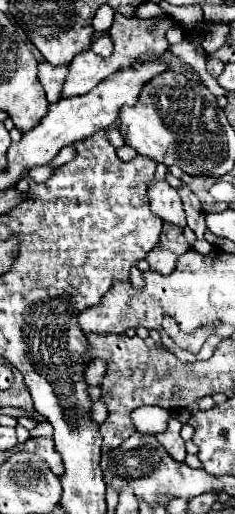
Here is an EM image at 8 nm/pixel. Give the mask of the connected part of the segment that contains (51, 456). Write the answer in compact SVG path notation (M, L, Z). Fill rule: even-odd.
M38 437L34 439L34 445L32 445L32 439L28 439L26 443L20 443L18 445L18 451L32 451L32 453L38 453L46 463L48 467L52 469L54 475L62 475L64 473L64 465L62 465L62 457L60 453L54 449L54 443L50 437Z

